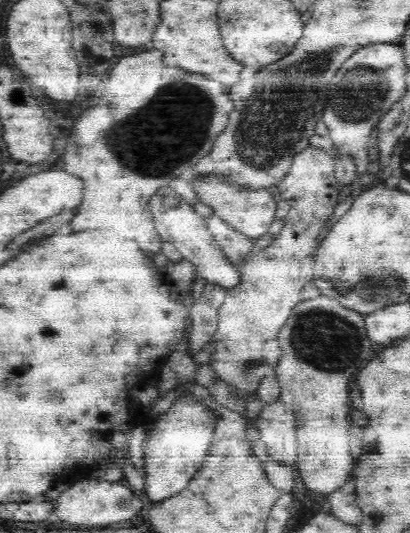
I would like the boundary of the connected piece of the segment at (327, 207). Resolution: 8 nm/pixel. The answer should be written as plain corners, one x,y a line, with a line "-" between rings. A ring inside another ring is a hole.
310,144
296,153
292,158
292,164
288,172
277,182
278,194
282,200
290,204
290,210
283,219
284,225
280,233
273,236
274,242
262,249
259,253
250,250
240,264
236,265
238,281
234,286
227,287
225,301
217,314
217,329
213,335
212,353
209,365
217,370
217,378
221,378
231,386
239,388
239,396
246,398
258,390
258,382
264,374
275,374
276,360
280,356
281,348
277,334
285,325
293,308
303,300
300,290
312,282
315,277
315,256
320,232
328,226
330,218
334,216
334,210
338,206
340,189
343,183
336,178
334,159
324,149
312,147

